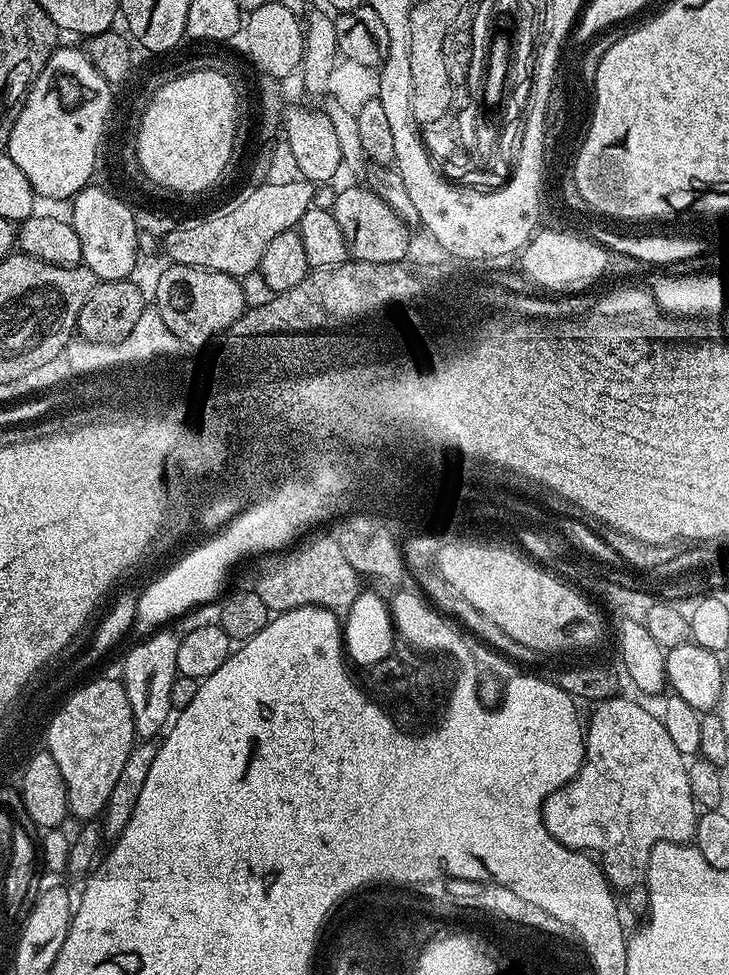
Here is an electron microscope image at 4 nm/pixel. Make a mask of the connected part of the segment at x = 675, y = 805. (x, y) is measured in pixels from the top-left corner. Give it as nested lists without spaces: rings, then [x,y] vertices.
[[[627,695],[616,696],[612,700],[604,700],[602,703],[595,705],[591,712],[592,717],[586,720],[586,731],[584,734],[584,765],[580,767],[578,774],[569,784],[564,784],[558,790],[554,790],[544,800],[544,825],[546,830],[550,830],[552,837],[562,846],[572,848],[576,852],[595,853],[598,857],[599,866],[604,872],[604,877],[608,879],[608,883],[612,885],[613,889],[636,888],[640,884],[640,888],[633,890],[632,900],[636,904],[643,905],[646,900],[646,892],[641,885],[645,883],[648,875],[650,850],[654,850],[654,846],[658,846],[658,842],[686,844],[696,835],[698,805],[691,794],[690,778],[688,777],[689,765],[686,763],[685,756],[678,750],[678,746],[674,746],[674,741],[670,739],[670,734],[666,734],[666,726],[663,722],[658,718],[654,718],[653,715],[649,715],[646,710],[642,710],[642,707],[630,700]]]

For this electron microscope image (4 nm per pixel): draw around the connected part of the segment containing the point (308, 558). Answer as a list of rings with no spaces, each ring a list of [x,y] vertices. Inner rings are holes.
[[[330,534],[302,543],[283,554],[265,555],[256,568],[254,591],[272,614],[298,610],[302,606],[318,606],[329,608],[335,616],[344,618],[362,591],[362,576],[346,562],[342,549]]]

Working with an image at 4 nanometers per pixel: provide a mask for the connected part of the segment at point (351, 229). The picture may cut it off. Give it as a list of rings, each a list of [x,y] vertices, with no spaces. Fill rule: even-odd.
[[[341,187],[336,193],[336,201],[330,211],[334,214],[334,222],[338,222],[338,230],[342,230],[346,238],[351,259],[362,262],[398,262],[409,259],[410,229],[371,188]]]

